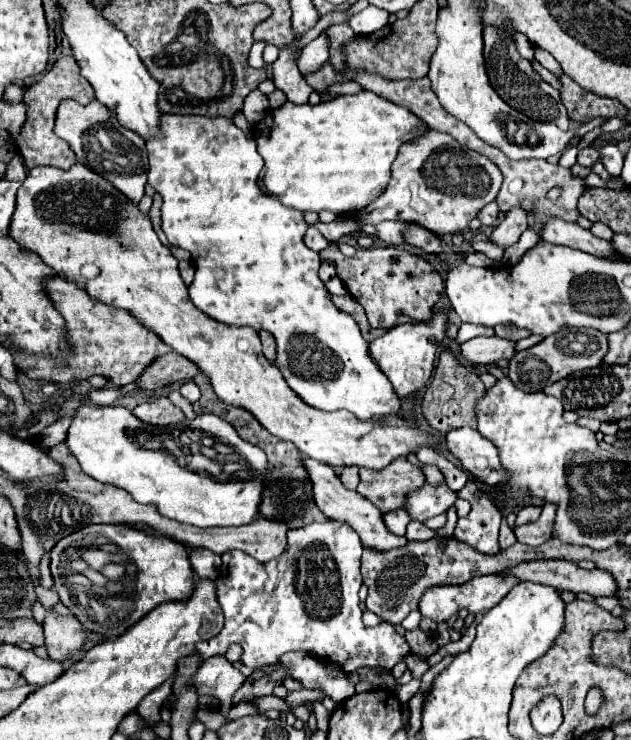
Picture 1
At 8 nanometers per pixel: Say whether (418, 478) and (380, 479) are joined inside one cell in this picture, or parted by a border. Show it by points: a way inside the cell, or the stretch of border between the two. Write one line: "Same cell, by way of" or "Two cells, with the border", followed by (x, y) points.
Same cell, by way of (404, 475)

